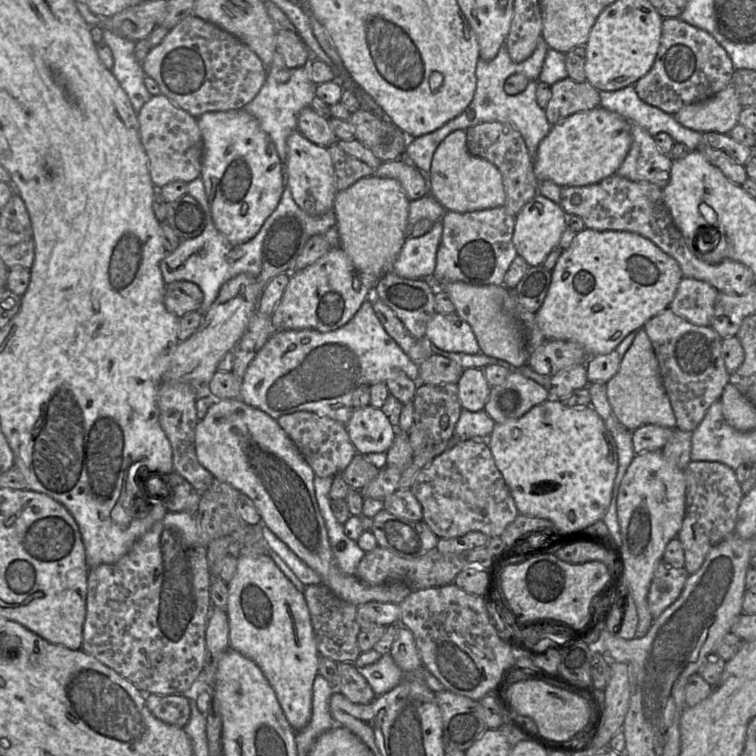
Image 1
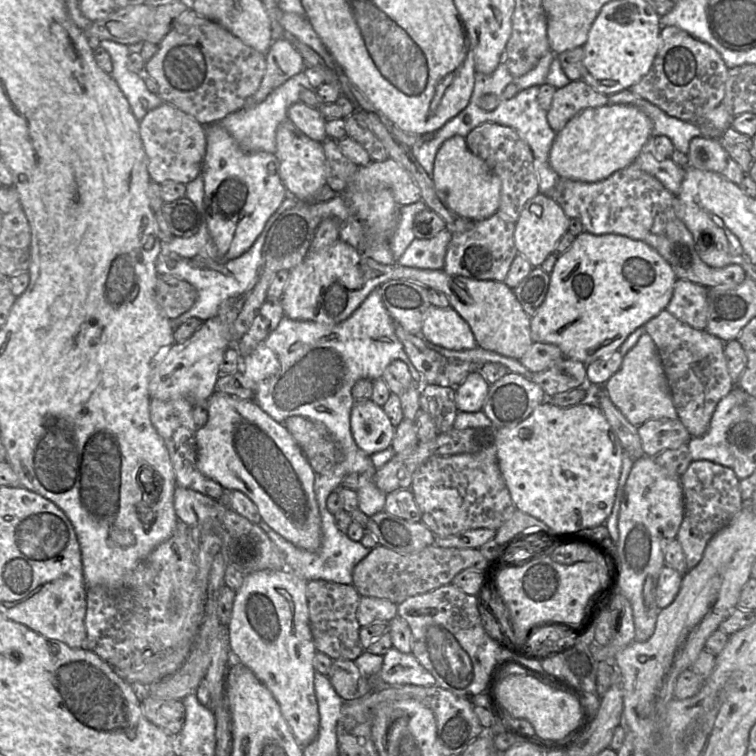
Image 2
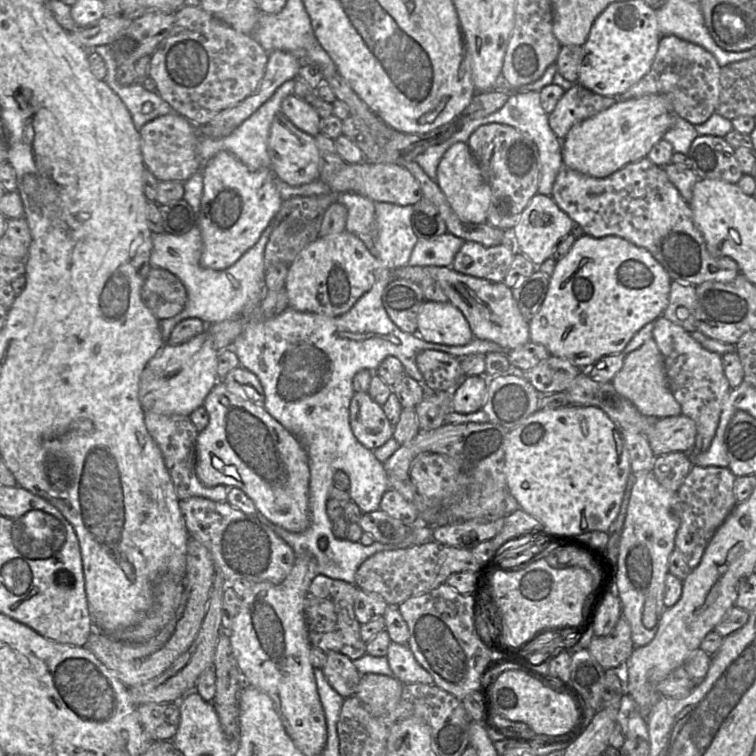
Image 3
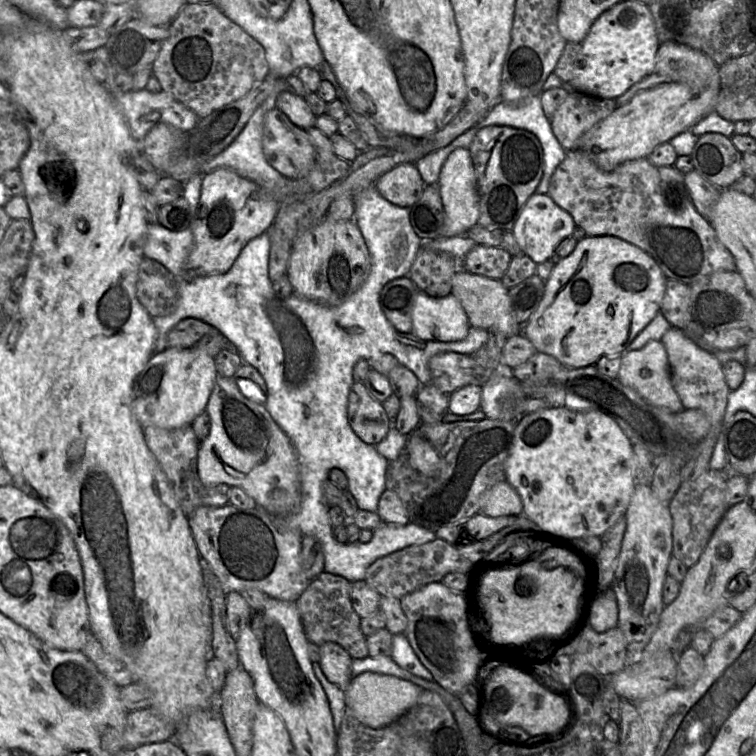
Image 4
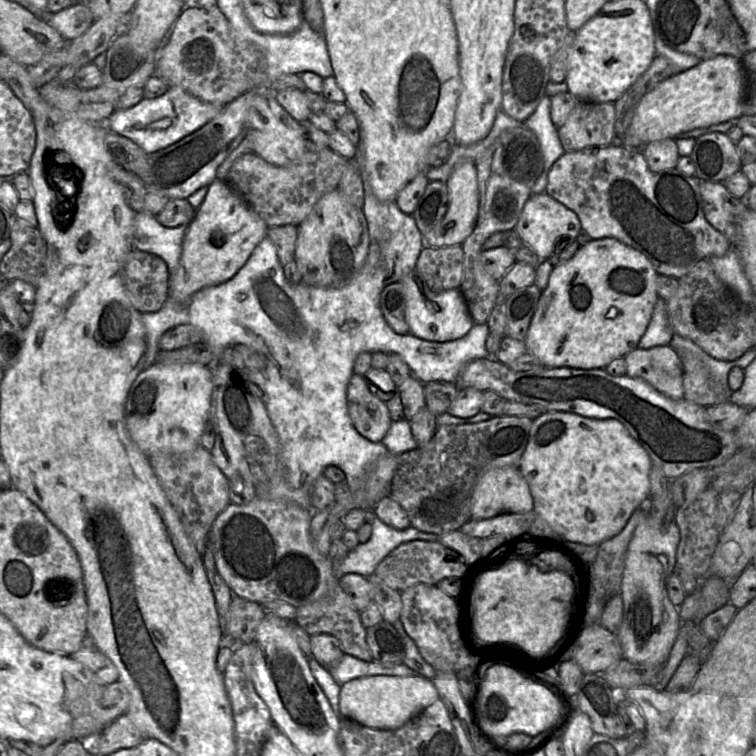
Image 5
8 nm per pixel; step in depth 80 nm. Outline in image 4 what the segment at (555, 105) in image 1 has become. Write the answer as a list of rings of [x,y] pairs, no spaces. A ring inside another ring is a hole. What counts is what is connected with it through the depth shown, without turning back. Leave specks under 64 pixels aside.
[[[569,91],[550,120],[553,133],[566,151],[576,150],[581,137],[616,108],[615,99]]]

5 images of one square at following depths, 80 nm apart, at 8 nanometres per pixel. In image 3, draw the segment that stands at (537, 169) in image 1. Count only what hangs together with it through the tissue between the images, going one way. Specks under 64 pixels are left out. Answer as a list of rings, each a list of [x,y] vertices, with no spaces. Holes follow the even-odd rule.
[[[662,94],[618,100],[608,109],[573,126],[565,139],[561,140],[564,165],[594,178],[606,178],[626,165],[646,158],[652,147],[673,126],[675,116],[678,115],[674,112],[671,101]]]

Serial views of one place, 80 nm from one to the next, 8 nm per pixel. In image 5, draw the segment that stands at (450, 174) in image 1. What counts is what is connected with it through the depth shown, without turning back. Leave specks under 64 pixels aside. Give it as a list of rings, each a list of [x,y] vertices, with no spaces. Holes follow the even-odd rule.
[[[461,160],[456,165],[446,184],[449,193],[449,208],[439,225],[423,235],[424,246],[439,248],[462,245],[476,226],[479,213],[479,188],[474,161]]]

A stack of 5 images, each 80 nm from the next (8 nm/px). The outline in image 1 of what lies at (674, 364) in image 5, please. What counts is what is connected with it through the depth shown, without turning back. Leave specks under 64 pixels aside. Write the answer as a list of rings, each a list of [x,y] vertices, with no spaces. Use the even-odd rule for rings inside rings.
[[[643,328],[637,331],[631,346],[621,359],[617,373],[606,383],[606,390],[615,416],[631,432],[647,424],[676,428],[676,418],[662,383],[659,363]]]

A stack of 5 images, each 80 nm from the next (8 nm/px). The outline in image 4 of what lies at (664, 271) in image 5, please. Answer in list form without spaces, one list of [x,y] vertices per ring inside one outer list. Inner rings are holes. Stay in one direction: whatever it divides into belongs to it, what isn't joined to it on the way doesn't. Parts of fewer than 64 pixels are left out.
[[[579,149],[571,150],[567,151],[565,159],[556,168],[550,180],[548,195],[559,207],[573,217],[576,226],[585,230],[587,236],[615,236],[639,247],[655,260],[667,279],[677,280],[690,285],[700,278],[714,272],[729,272],[736,270],[736,262],[732,253],[721,243],[710,222],[695,208],[689,190],[685,184],[685,174],[679,171],[675,166],[658,167],[652,164],[648,158],[640,158],[625,162],[611,172],[605,172],[599,169],[588,152]]]

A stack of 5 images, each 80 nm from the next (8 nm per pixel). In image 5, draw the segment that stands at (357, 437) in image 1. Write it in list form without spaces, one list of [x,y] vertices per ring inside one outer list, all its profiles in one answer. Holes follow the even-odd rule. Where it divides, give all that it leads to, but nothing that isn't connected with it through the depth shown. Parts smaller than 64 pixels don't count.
[[[353,373],[347,387],[347,407],[355,429],[371,442],[381,442],[392,423],[386,404],[368,389],[363,376]]]

